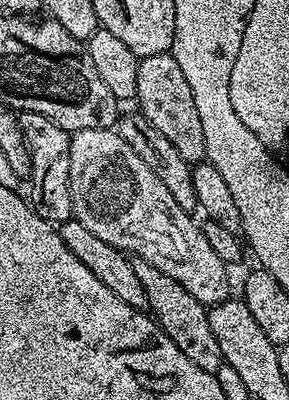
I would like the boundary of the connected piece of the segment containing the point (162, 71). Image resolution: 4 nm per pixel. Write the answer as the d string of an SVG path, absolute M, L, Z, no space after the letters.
M171 53L145 56L139 60L134 101L139 102L138 113L177 148L182 160L194 164L206 159L205 135L201 119L197 116L197 104L193 104L193 91L189 89L189 83Z

